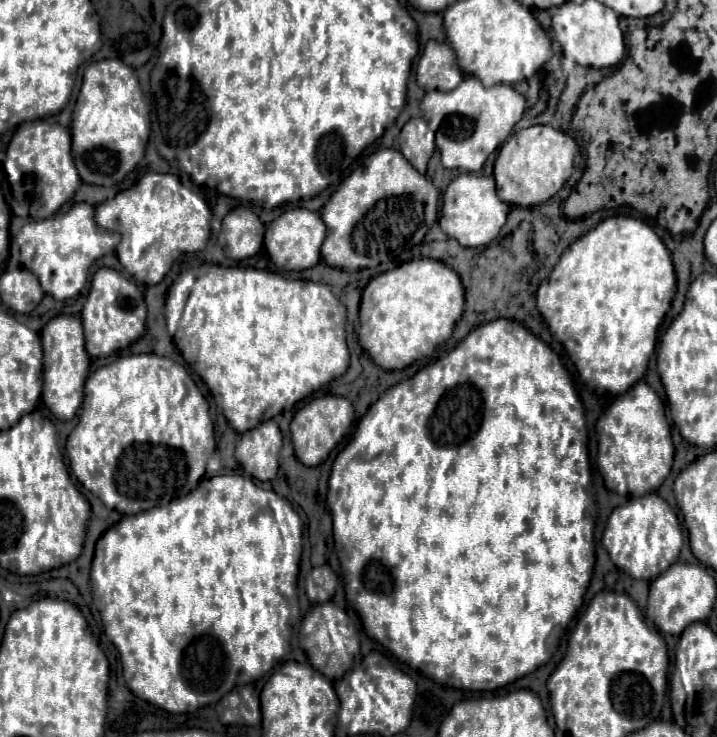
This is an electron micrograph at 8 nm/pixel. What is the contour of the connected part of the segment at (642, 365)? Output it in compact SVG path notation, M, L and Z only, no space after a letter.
M618 215L602 219L562 253L548 283L538 287L536 301L550 333L566 347L580 379L598 393L622 395L644 377L658 342L658 327L670 309L674 293L676 273L672 257L654 228L633 216Z

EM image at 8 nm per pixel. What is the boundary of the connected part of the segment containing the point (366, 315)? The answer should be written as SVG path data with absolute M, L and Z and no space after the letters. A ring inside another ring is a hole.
M434 259L406 261L374 277L360 303L360 345L382 369L404 369L444 345L464 311L464 287L456 271Z

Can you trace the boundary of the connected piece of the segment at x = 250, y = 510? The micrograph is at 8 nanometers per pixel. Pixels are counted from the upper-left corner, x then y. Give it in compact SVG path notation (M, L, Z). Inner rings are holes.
M238 474L220 475L202 479L196 491L190 491L186 497L174 499L168 505L158 505L154 509L142 511L136 515L125 515L110 527L96 543L96 553L92 559L92 597L94 605L100 611L106 637L120 651L120 661L126 677L126 685L132 693L160 709L170 713L192 713L204 705L216 703L226 695L234 685L244 685L262 679L268 671L280 662L288 651L290 639L290 613L300 612L296 586L299 573L298 563L302 555L302 521L292 505L273 490L257 486L248 476Z

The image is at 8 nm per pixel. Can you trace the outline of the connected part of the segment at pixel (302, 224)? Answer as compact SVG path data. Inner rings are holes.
M298 207L284 211L278 219L266 225L264 247L276 267L288 271L300 271L314 267L320 261L320 245L324 241L324 235L326 235L326 227L324 221L320 219L320 213Z

